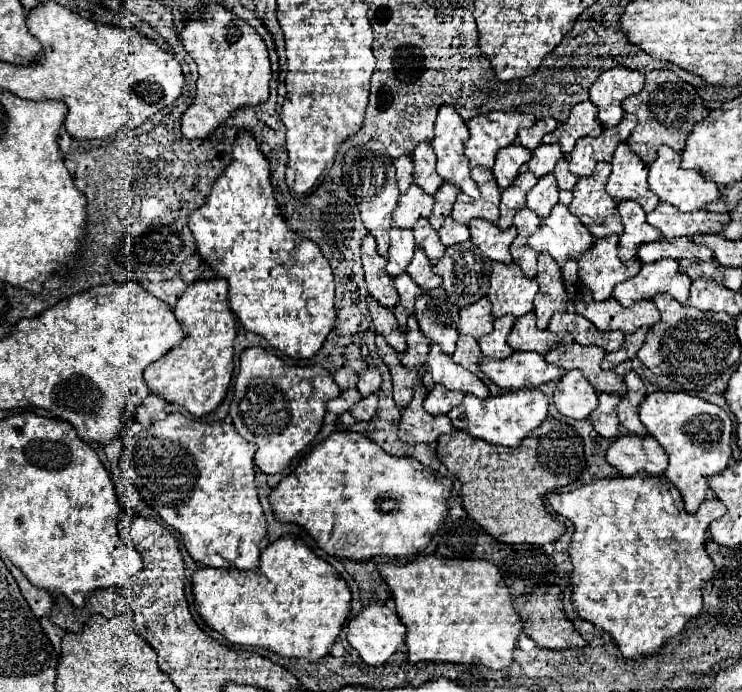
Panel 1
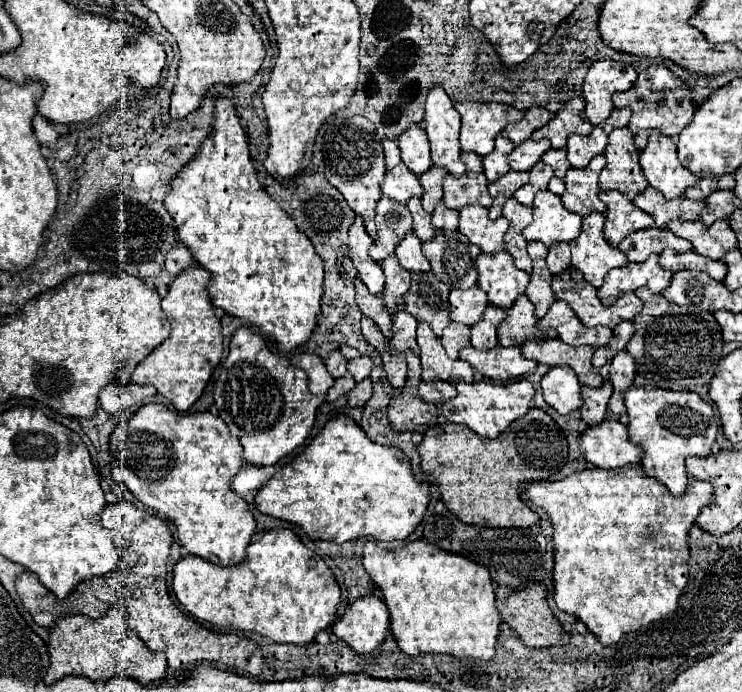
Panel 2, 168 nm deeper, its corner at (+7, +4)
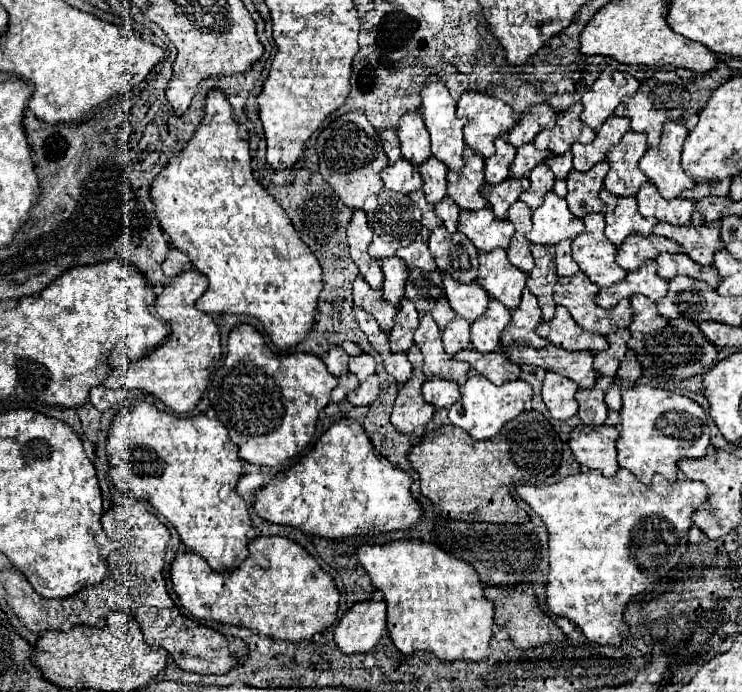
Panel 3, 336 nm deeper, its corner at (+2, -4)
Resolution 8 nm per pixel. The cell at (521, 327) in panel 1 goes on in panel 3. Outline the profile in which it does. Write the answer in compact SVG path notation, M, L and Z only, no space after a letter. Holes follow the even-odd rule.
M526 290L526 292L522 294L520 306L512 312L510 324L508 324L508 326L504 328L504 332L502 332L500 344L502 344L502 346L526 344L526 346L534 346L534 348L546 346L548 342L534 332L538 324L540 324L538 300Z

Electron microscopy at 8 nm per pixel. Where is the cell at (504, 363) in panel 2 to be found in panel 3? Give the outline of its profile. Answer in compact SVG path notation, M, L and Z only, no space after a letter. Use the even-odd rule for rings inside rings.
M468 348L468 350L456 352L454 358L468 362L476 372L480 372L484 378L488 378L498 386L510 380L518 380L522 374L520 364L514 364L504 352L490 352L482 356L480 352L474 352L472 348Z

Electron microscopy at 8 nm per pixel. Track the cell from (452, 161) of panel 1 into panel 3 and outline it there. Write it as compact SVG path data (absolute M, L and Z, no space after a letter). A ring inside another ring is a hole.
M430 78L428 86L422 90L422 118L424 124L432 136L432 154L442 160L448 170L452 172L462 172L464 160L462 160L462 152L464 152L464 138L462 138L462 126L464 120L456 116L456 102L452 100L448 88L438 80L438 78Z

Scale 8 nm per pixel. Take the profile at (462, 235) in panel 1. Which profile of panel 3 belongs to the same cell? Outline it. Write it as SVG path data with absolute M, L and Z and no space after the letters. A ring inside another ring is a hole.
M446 196L442 202L438 202L434 206L436 210L436 216L442 220L442 224L446 226L448 232L456 232L456 222L458 222L458 214L460 214L460 208L456 208L456 204Z

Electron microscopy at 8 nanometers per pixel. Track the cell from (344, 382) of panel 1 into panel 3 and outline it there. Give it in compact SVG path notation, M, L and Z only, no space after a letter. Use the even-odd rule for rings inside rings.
M334 346L334 348L328 350L324 362L326 362L326 368L328 368L336 378L340 378L342 374L348 372L348 360L350 360L350 356L348 356L340 346Z

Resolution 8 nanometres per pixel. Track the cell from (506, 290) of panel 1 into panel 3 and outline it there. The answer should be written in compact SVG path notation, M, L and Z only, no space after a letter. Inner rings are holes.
M506 250L478 254L478 278L476 282L508 310L516 310L522 300L522 290L526 288L528 274L512 266L506 258Z

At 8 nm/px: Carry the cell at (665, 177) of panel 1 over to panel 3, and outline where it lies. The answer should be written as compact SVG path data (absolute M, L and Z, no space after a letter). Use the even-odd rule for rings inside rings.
M666 122L662 128L660 144L650 148L640 158L640 170L648 176L648 180L666 200L680 198L684 190L696 186L696 182L686 176L680 164L680 152L686 136L688 130L684 124Z

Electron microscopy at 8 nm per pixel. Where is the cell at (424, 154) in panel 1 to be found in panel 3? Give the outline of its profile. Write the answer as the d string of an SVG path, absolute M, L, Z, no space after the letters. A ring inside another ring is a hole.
M420 114L402 116L400 126L398 126L398 138L400 138L400 148L402 148L402 158L406 158L410 164L420 166L432 156L430 134Z

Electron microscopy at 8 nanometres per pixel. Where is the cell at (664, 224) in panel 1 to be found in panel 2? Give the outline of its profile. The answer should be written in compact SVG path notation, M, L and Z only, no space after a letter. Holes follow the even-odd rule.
M651 186L641 192L641 196L637 196L633 202L637 208L653 216L657 228L665 228L665 222L669 220L697 220L701 210L705 208L705 202L689 200L685 196L677 200L665 200L665 196L661 196L661 192Z

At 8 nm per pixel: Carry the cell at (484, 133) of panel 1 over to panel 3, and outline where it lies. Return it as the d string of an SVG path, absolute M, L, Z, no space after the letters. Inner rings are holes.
M480 92L462 94L456 114L468 120L464 126L466 146L484 158L494 154L494 140L516 126L514 110L508 104Z

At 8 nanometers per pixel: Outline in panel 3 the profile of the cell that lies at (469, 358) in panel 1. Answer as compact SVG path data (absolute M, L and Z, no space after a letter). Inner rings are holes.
M454 318L442 332L444 350L448 356L454 356L458 350L470 348L470 324L462 318Z

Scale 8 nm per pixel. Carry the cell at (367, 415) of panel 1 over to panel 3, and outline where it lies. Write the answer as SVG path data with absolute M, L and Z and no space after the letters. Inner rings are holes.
M370 376L366 382L362 382L354 392L350 392L350 396L346 396L346 400L354 406L370 406L376 398L378 398L378 376Z

